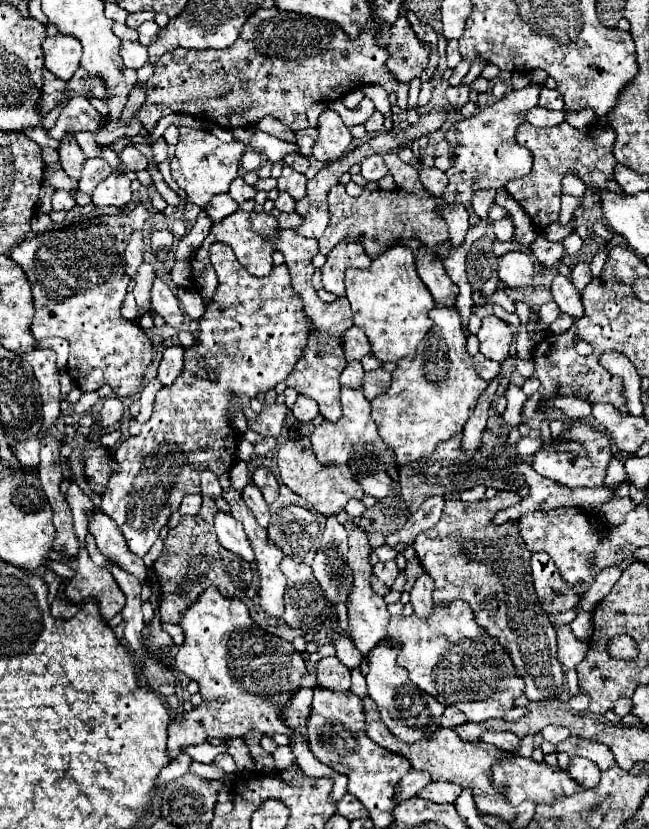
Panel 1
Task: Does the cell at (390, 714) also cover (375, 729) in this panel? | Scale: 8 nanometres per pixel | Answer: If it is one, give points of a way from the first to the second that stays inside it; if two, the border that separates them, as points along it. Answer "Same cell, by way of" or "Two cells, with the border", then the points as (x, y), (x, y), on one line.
Two cells, with the border (369, 696), (377, 705), (380, 719), (396, 737), (408, 743), (419, 741), (422, 738)

